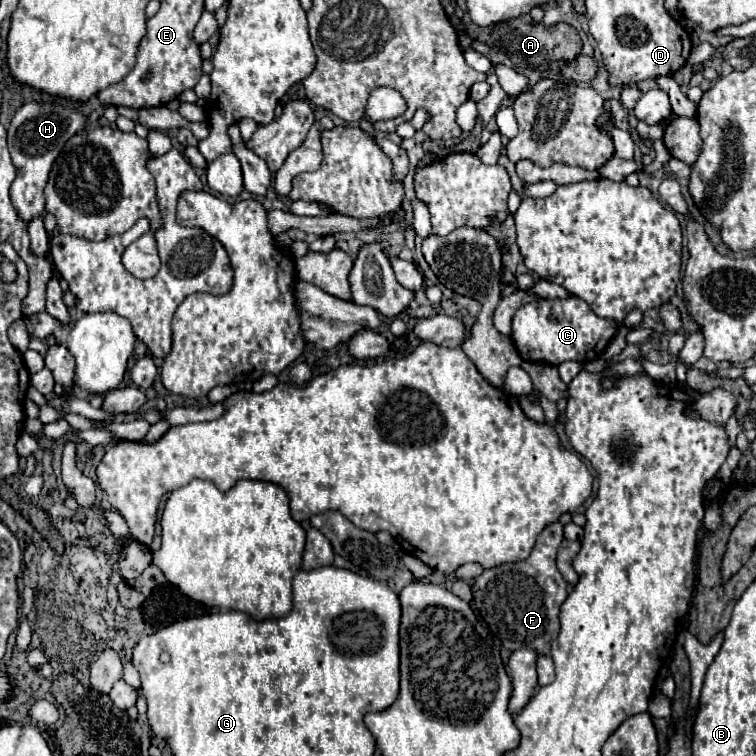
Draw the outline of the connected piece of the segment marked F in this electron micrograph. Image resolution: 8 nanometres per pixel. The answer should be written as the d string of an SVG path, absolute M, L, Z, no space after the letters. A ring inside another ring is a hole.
M550 524L538 536L534 550L524 562L494 570L484 570L482 576L476 578L474 590L474 606L480 616L486 620L490 630L502 640L508 650L518 648L534 648L540 654L550 652L550 642L558 636L558 608L566 600L566 580L556 568L556 550L562 542L562 524Z

